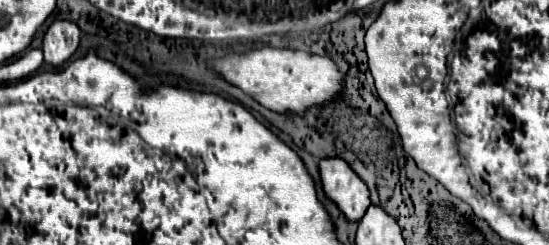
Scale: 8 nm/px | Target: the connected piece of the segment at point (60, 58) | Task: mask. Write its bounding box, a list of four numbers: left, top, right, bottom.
[42,20,82,66]

